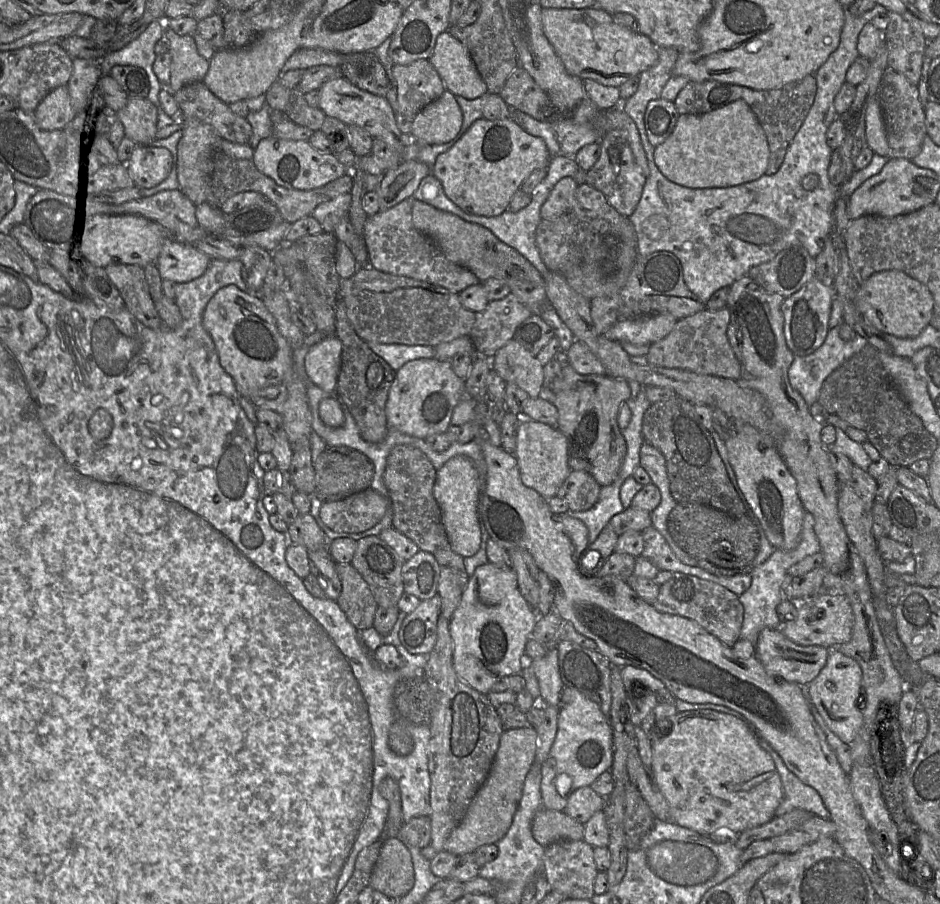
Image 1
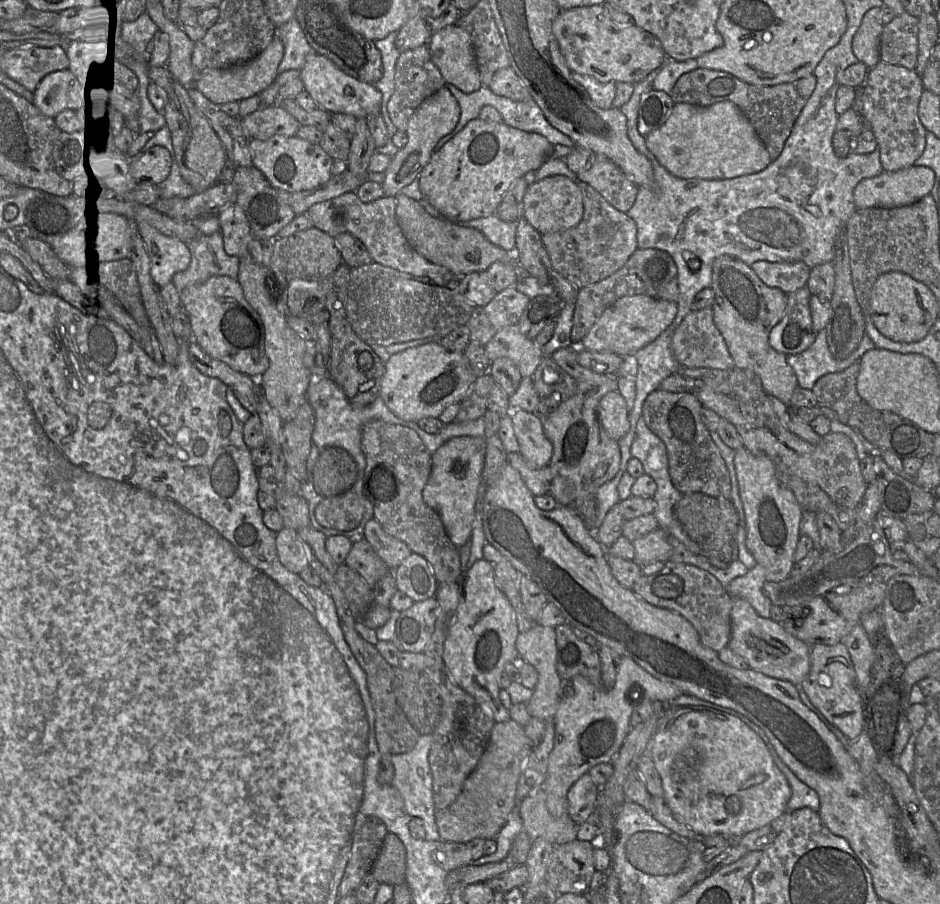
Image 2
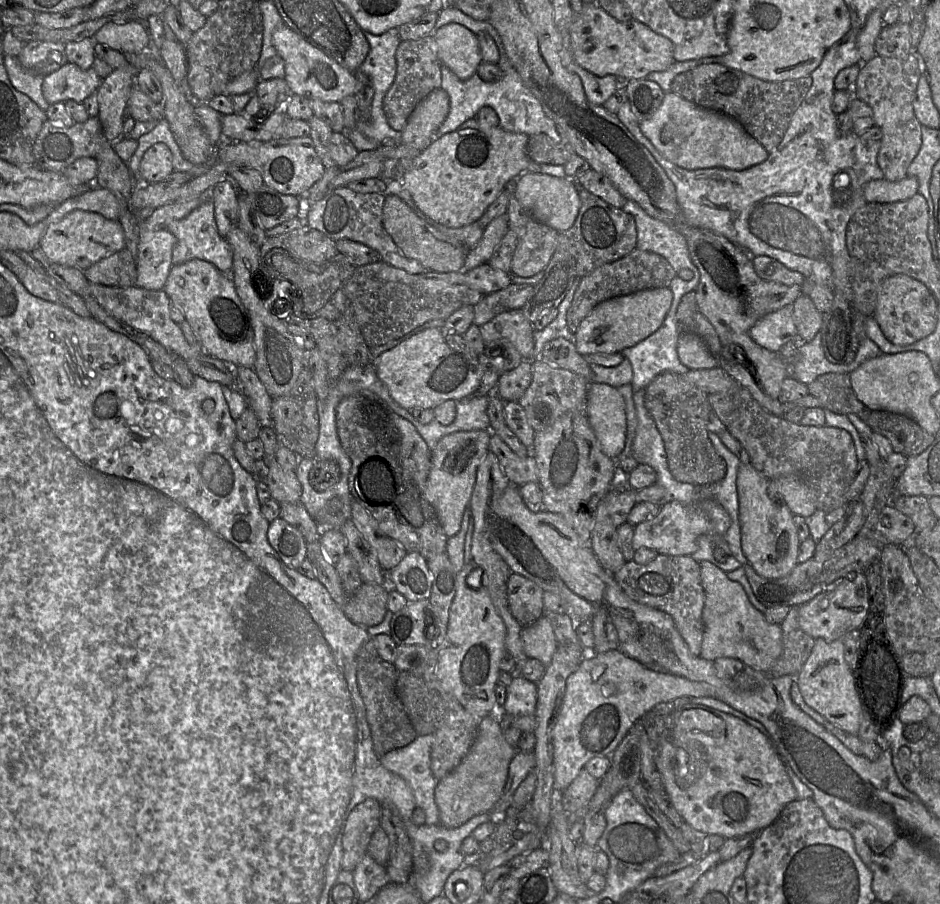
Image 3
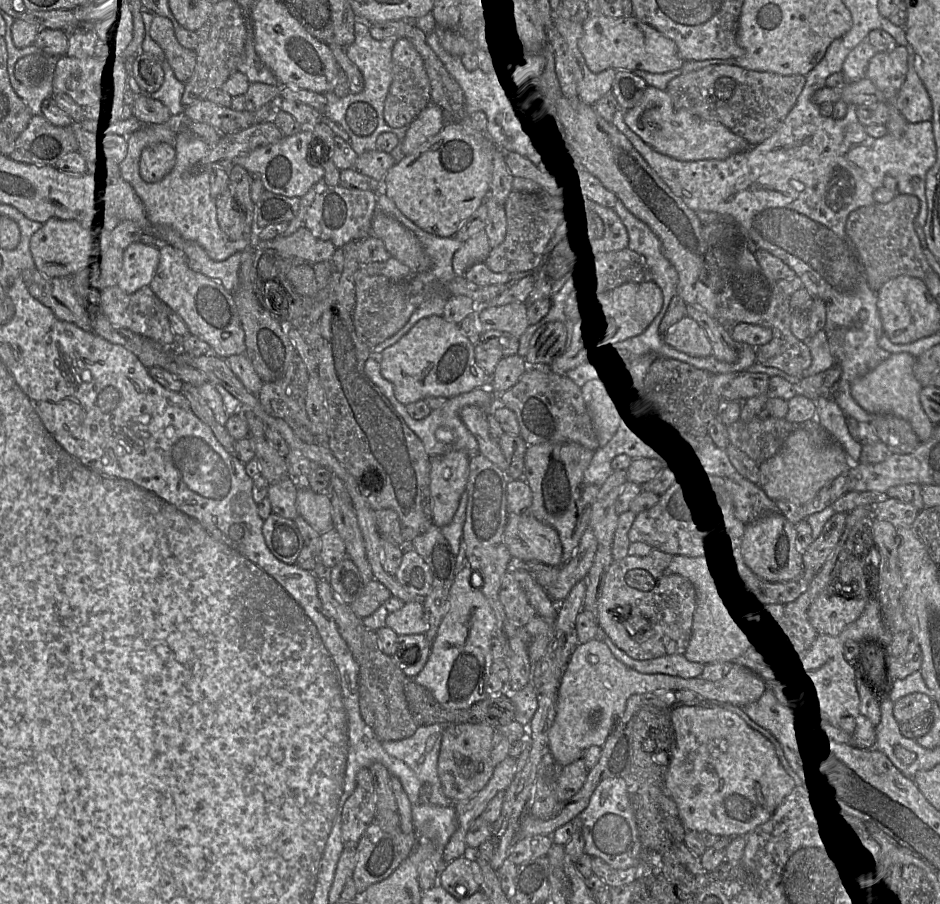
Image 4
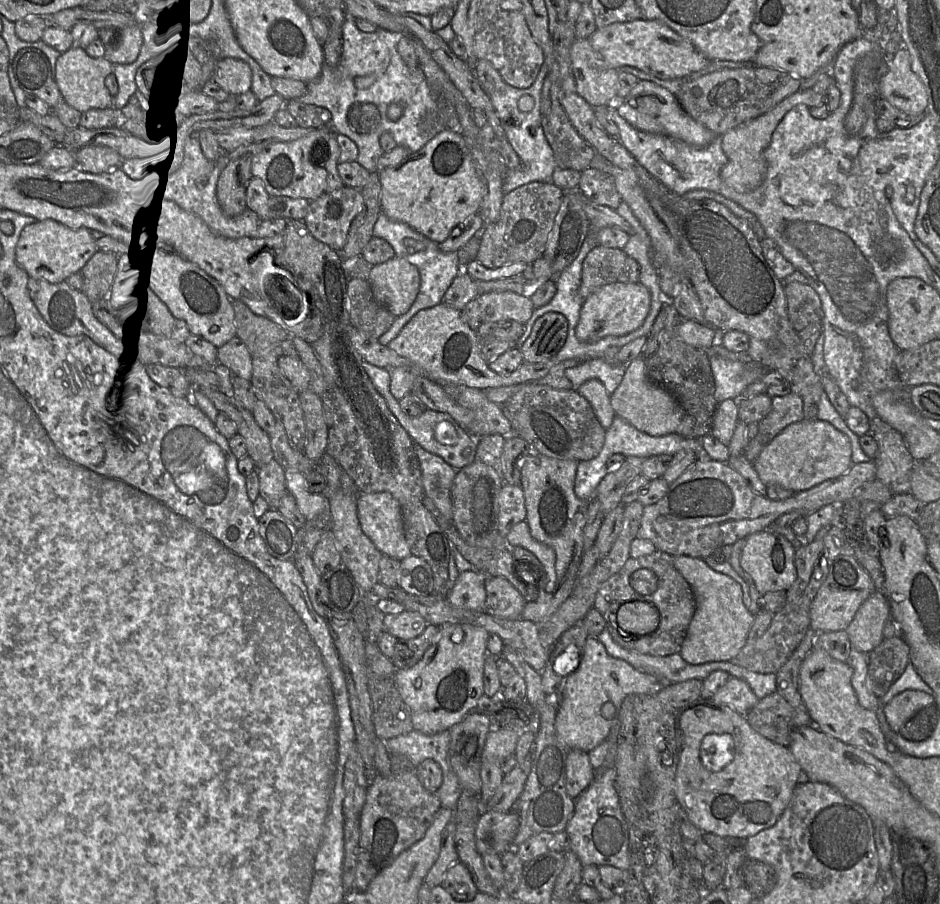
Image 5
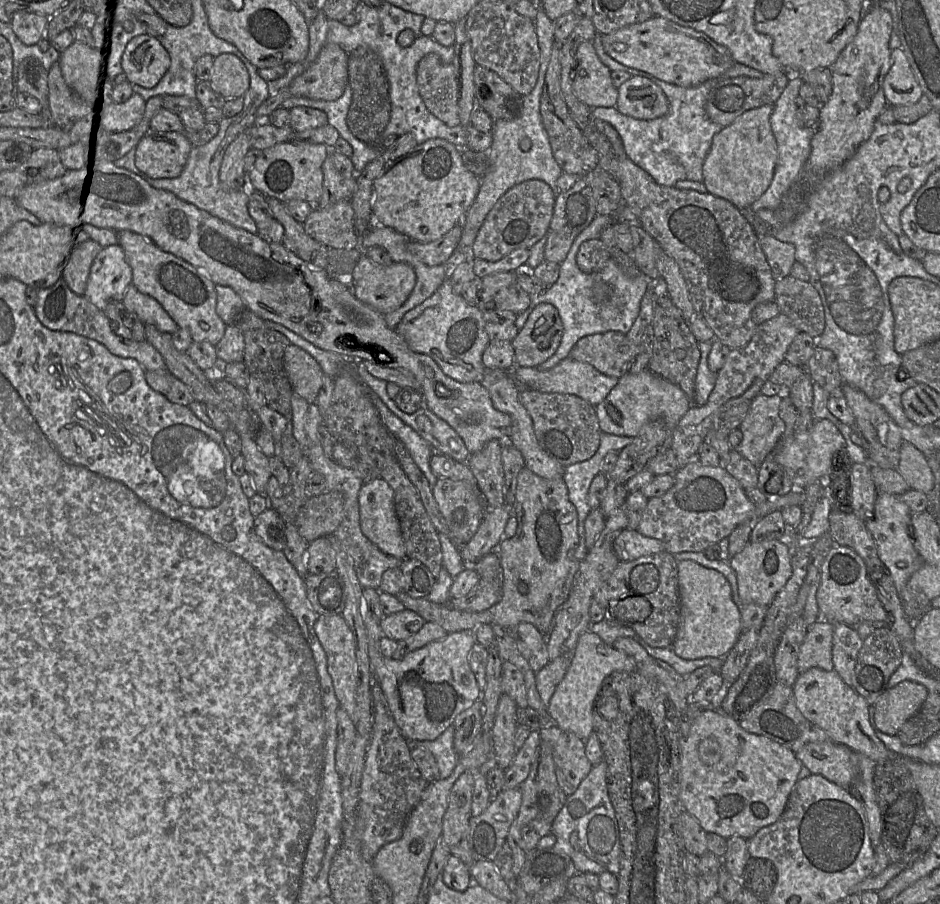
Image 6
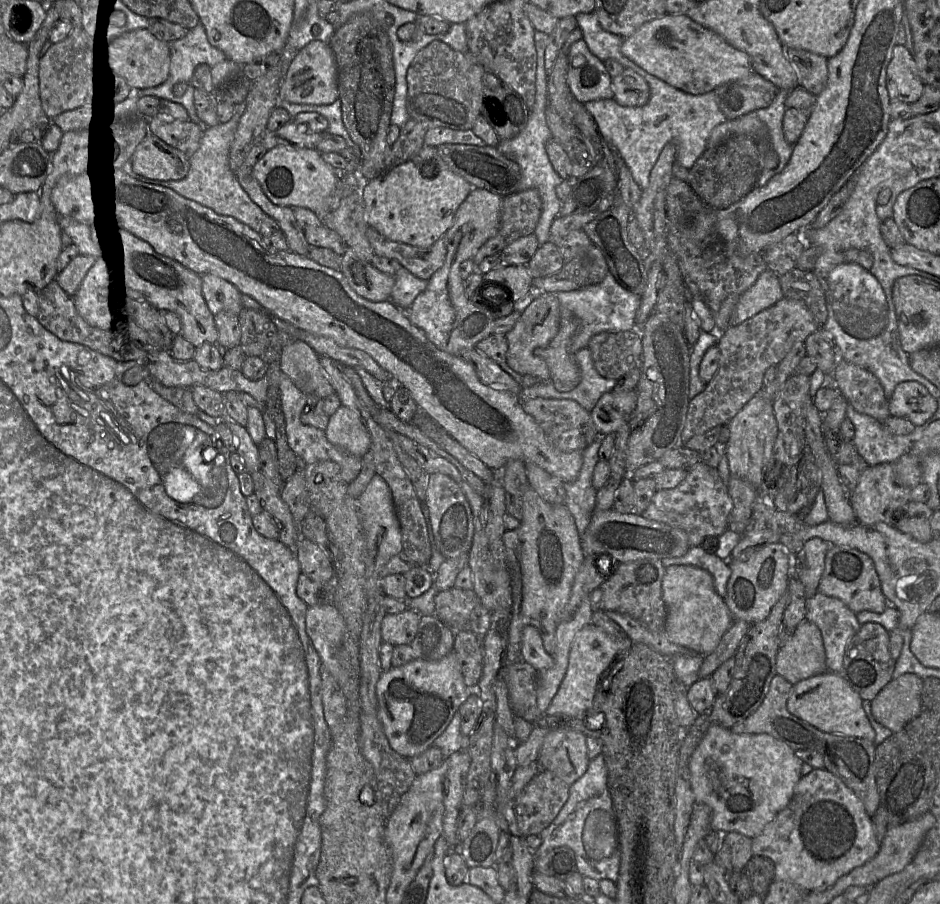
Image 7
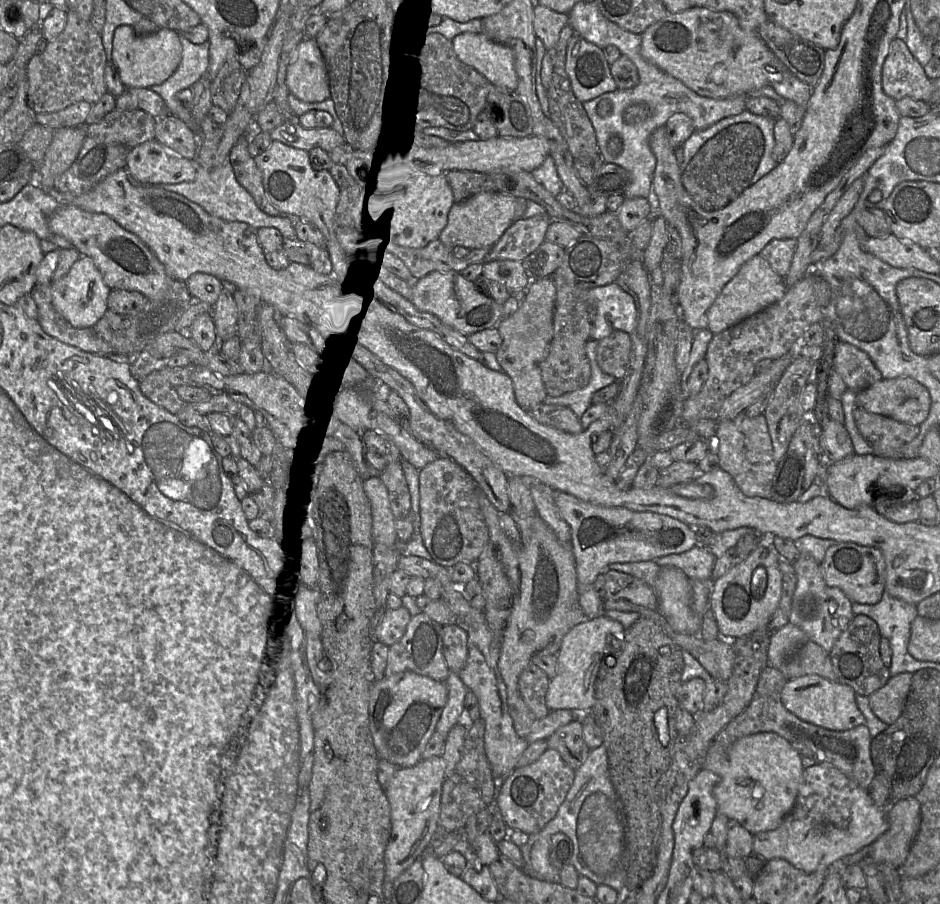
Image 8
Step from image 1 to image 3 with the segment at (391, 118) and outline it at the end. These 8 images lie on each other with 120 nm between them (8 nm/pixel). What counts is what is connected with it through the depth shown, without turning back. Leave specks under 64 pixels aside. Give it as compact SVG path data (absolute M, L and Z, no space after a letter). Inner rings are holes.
M285 23L278 25L272 35L272 43L285 63L285 81L293 94L324 102L338 102L349 95L356 94L355 74L324 52L311 45Z

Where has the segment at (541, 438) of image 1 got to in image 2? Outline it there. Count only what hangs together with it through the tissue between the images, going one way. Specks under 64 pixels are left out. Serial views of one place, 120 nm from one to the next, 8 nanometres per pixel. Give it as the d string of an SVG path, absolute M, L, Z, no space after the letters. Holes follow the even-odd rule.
M522 409L511 410L510 416L522 457L532 467L549 466L553 445L544 433L542 417Z

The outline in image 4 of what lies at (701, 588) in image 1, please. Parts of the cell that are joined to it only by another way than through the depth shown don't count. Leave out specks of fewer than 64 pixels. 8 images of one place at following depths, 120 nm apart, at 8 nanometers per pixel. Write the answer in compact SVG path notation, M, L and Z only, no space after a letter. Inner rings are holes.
M652 549L646 556L628 555L614 561L605 577L597 605L599 627L603 636L608 636L618 648L634 659L650 660L670 654L684 655L689 645L696 609L696 590L685 577L664 574L672 557L657 549ZM634 608L649 620L650 628L653 629L652 636L645 641L636 641L620 622L620 615L626 620Z

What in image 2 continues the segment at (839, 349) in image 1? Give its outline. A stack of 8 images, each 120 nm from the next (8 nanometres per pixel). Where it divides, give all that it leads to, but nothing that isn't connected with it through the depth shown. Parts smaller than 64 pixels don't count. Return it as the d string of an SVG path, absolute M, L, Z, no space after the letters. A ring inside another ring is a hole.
M825 329L817 333L813 344L799 354L787 355L788 364L794 370L798 386L812 390L821 376L843 371L860 360L864 353L874 349L873 341L865 334L858 347L845 359L833 357L827 344Z

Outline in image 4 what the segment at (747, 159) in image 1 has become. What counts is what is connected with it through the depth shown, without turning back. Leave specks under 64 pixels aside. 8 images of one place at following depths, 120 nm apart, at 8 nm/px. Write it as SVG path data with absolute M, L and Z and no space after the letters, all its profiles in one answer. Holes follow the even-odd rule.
M649 86L640 102L625 111L624 121L629 128L657 152L680 161L726 159L748 150L751 145L726 126L704 120L687 110L675 108L670 95Z

